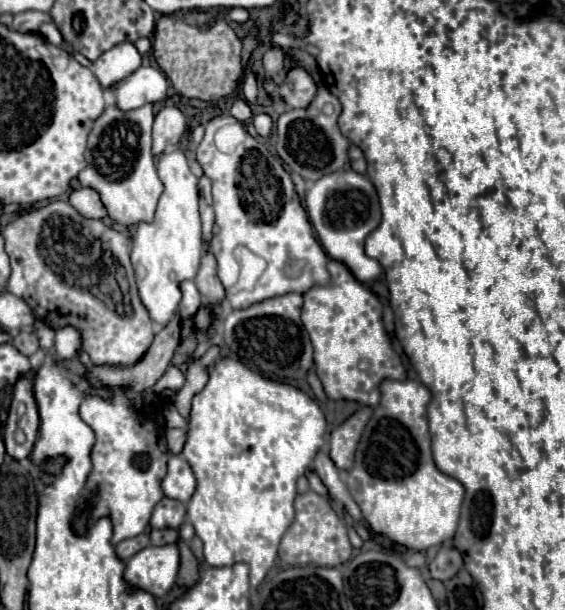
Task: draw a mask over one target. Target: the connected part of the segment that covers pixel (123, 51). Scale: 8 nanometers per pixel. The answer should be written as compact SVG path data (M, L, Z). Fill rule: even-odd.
M131 41L117 43L113 49L105 51L95 63L93 73L99 83L109 89L113 83L127 79L135 69L141 67L141 55Z

